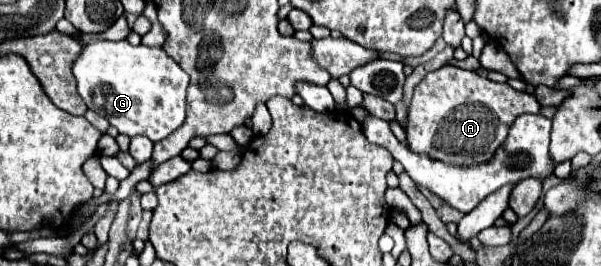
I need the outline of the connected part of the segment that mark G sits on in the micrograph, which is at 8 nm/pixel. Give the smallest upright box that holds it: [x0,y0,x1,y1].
[72,39,190,141]

